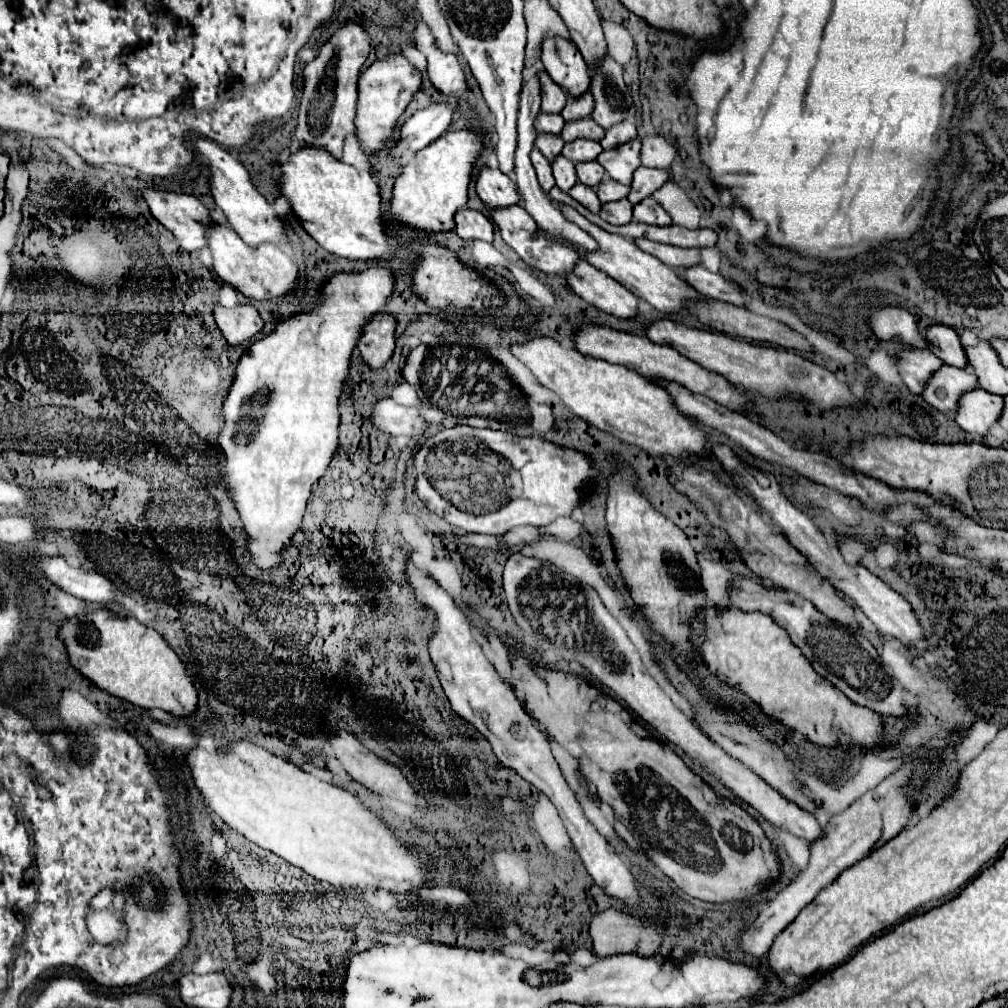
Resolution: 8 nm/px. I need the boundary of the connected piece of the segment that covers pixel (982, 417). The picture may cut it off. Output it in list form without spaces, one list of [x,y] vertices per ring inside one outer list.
[[[977,388],[961,396],[955,422],[965,432],[983,438],[989,434],[991,426],[999,420],[1001,414],[1003,414],[1003,396]]]

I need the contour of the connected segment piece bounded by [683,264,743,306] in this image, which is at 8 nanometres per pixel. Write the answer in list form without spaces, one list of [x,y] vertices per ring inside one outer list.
[[[699,264],[691,266],[691,268],[685,268],[683,270],[683,280],[687,280],[687,284],[691,284],[691,288],[695,288],[705,298],[715,298],[715,300],[721,300],[721,302],[743,306],[739,286],[729,284],[721,274],[713,274]]]

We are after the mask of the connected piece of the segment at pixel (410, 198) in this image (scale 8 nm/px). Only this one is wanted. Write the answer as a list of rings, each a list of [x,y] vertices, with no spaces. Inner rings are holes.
[[[471,130],[445,132],[431,146],[419,150],[395,180],[389,210],[391,220],[413,232],[447,232],[453,230],[453,214],[467,202],[467,186],[475,164],[473,152],[483,150],[481,134]]]

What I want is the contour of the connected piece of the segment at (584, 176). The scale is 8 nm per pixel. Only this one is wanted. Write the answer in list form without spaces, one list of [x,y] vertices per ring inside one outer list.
[[[595,160],[587,162],[587,164],[575,164],[577,168],[577,178],[579,182],[583,182],[585,186],[591,186],[591,188],[597,188],[599,182],[603,180],[603,166]]]

